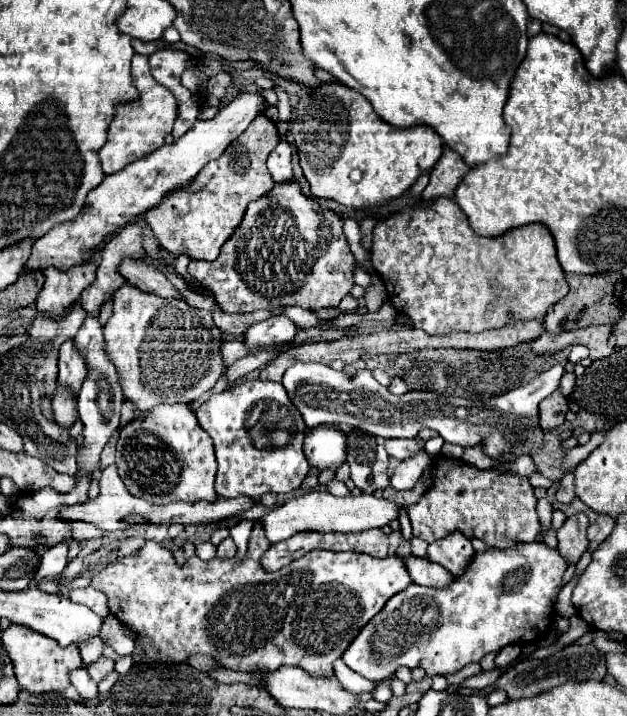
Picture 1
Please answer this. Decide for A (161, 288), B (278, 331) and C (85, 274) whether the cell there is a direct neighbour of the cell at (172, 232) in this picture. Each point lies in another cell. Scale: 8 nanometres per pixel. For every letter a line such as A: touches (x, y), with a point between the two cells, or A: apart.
A: apart
B: apart
C: apart

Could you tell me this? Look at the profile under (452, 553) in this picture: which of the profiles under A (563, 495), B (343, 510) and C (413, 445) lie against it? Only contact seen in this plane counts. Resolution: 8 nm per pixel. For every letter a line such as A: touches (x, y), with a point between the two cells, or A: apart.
A: apart
B: apart
C: apart

